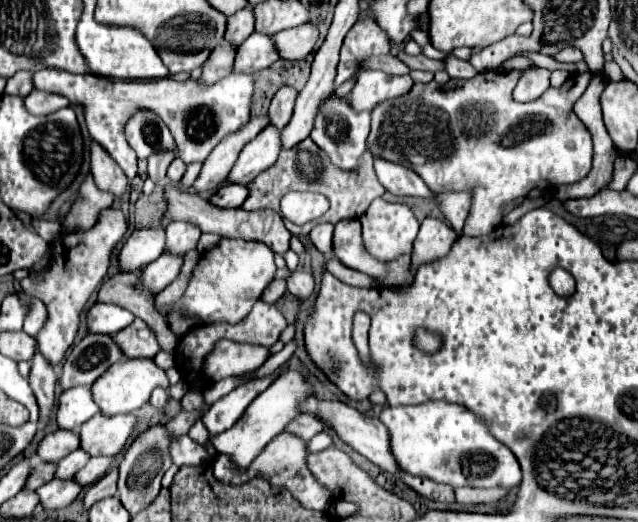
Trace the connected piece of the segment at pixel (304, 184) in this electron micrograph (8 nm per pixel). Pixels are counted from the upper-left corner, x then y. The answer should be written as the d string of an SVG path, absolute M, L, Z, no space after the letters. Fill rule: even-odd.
M310 138L302 140L300 144L296 144L294 148L290 150L282 150L278 160L266 168L258 178L254 178L250 184L250 194L248 194L248 200L242 204L244 210L260 210L260 208L272 208L276 212L280 212L280 201L284 194L292 192L292 190L306 190L306 192L320 192L324 194L328 200L330 200L330 208L328 212L318 218L318 220L312 220L310 224L304 224L304 226L296 226L287 219L283 218L286 228L294 234L294 236L304 236L308 234L316 224L322 224L322 222L340 222L344 218L360 218L366 208L370 206L370 202L374 198L380 198L386 188L378 182L376 178L376 172L374 172L374 166L372 166L372 154L366 150L360 158L360 168L354 168L354 170L342 170L342 168L336 168L330 158L326 156L326 152L322 152Z

